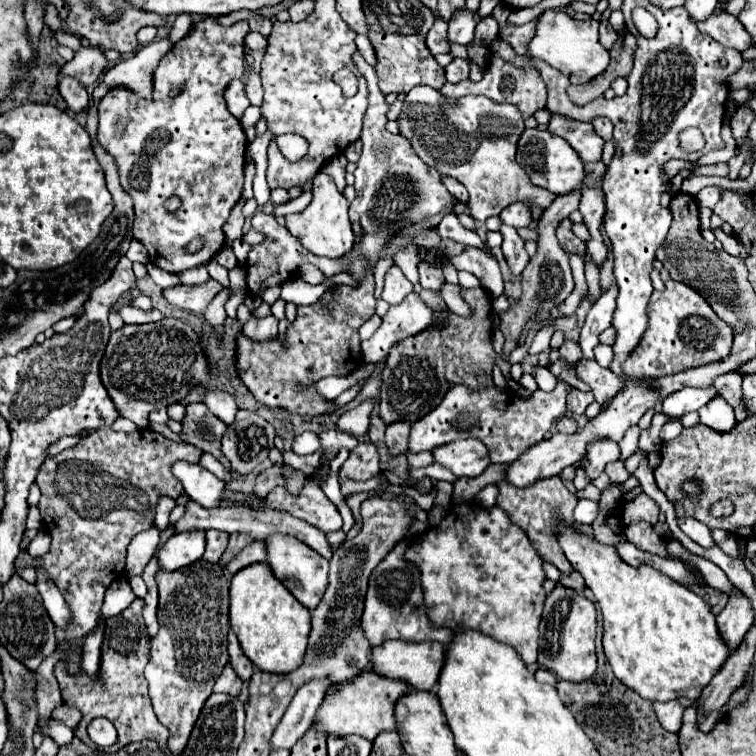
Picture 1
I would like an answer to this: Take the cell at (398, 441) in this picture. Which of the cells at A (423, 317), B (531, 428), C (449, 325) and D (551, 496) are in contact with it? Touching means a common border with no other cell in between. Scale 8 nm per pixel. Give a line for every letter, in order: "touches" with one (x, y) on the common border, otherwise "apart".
A: apart
B: touches (408, 436)
C: touches (400, 420)
D: apart

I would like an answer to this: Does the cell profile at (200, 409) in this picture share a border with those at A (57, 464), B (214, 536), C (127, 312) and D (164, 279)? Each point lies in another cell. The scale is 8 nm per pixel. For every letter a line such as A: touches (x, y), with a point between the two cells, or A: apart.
A: touches (194, 446)
B: apart
C: apart
D: apart

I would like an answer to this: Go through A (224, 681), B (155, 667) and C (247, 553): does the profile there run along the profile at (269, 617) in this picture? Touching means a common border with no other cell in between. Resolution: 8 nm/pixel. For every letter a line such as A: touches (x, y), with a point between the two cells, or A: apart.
A: apart
B: touches (229, 601)
C: touches (247, 566)

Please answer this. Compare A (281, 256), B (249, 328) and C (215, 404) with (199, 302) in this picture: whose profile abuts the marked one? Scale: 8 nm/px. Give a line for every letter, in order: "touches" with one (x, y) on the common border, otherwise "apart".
A: apart
B: apart
C: apart

